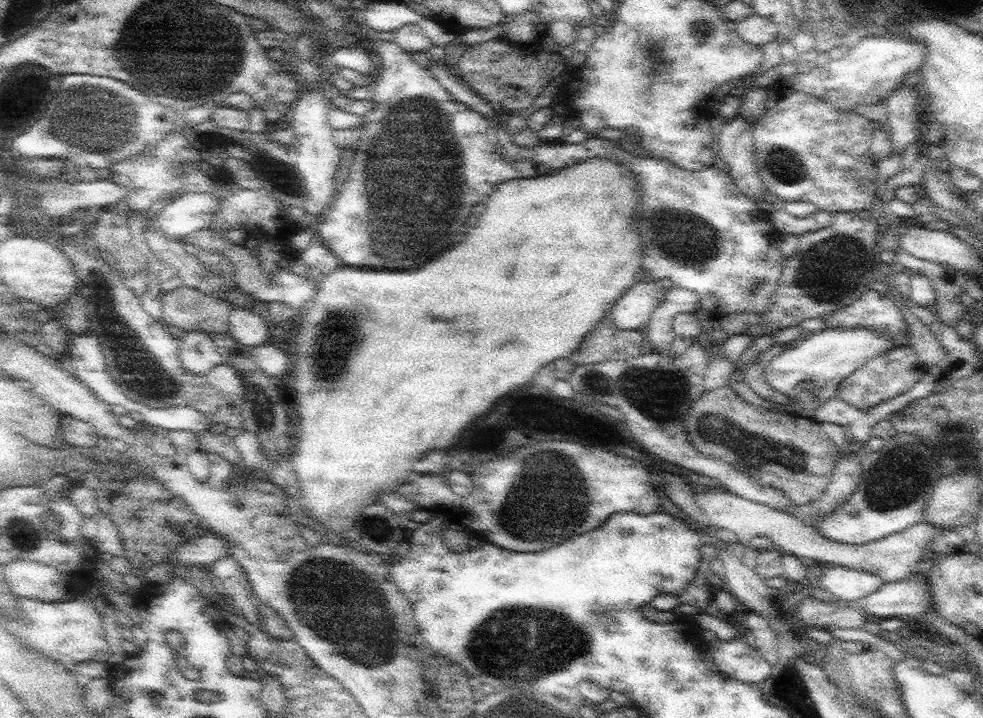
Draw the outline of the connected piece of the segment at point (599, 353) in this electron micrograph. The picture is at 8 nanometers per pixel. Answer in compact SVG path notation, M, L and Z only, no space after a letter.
M605 316L568 357L573 366L590 366L609 360L628 360L656 352L646 332L618 330L614 320Z

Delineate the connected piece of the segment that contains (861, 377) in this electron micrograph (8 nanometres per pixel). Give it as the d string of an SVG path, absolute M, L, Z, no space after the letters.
M910 345L892 348L888 353L868 360L858 370L849 374L848 378L844 378L844 382L837 386L835 396L860 410L870 410L912 390L928 369Z

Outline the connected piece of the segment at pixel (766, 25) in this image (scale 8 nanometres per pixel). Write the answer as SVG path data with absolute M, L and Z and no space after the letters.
M755 13L736 23L735 30L743 42L760 47L764 47L768 42L776 40L779 34L777 25L770 18Z

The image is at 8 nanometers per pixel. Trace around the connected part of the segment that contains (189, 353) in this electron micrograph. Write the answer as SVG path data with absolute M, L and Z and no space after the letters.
M195 330L180 336L180 359L185 369L204 375L212 367L226 363L226 354L218 352L218 345L207 332Z

